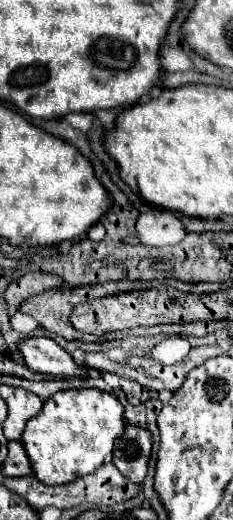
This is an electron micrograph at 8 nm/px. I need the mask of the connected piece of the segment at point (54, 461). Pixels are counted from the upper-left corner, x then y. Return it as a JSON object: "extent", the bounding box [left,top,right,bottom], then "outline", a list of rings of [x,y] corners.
{"extent":[22,389,124,485],"outline":[[[66,389],[48,397],[42,405],[42,411],[26,423],[26,429],[22,433],[22,445],[30,459],[34,477],[44,485],[62,485],[96,471],[96,467],[100,467],[100,463],[104,463],[104,459],[112,453],[114,439],[122,435],[122,429],[124,407],[112,393],[100,389]]]}

